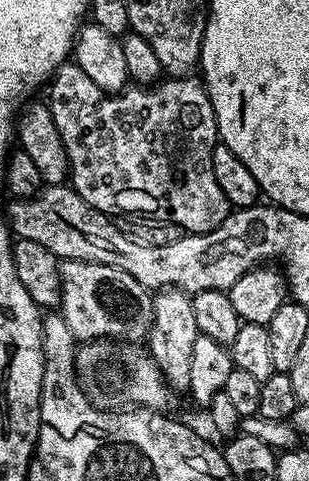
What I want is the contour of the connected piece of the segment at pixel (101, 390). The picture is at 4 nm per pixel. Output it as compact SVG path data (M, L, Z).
M89 340L80 343L75 350L75 376L79 379L79 384L83 388L83 393L86 394L87 399L97 408L104 410L130 410L132 408L149 408L152 410L163 410L166 409L167 404L167 392L169 393L169 385L166 380L163 379L163 372L155 365L155 359L150 356L146 351L143 352L131 342L120 342L118 340Z

